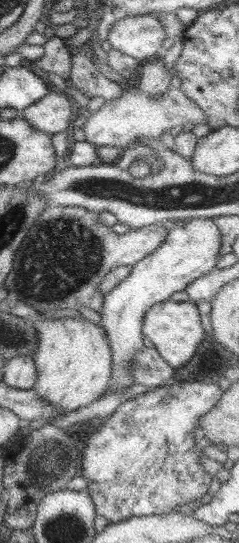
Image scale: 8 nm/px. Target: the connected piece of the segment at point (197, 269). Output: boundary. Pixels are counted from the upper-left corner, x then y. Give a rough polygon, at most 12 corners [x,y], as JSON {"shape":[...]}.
{"shape":[[211,219],[175,221],[103,295],[106,392],[133,384],[150,306],[215,269]]}

